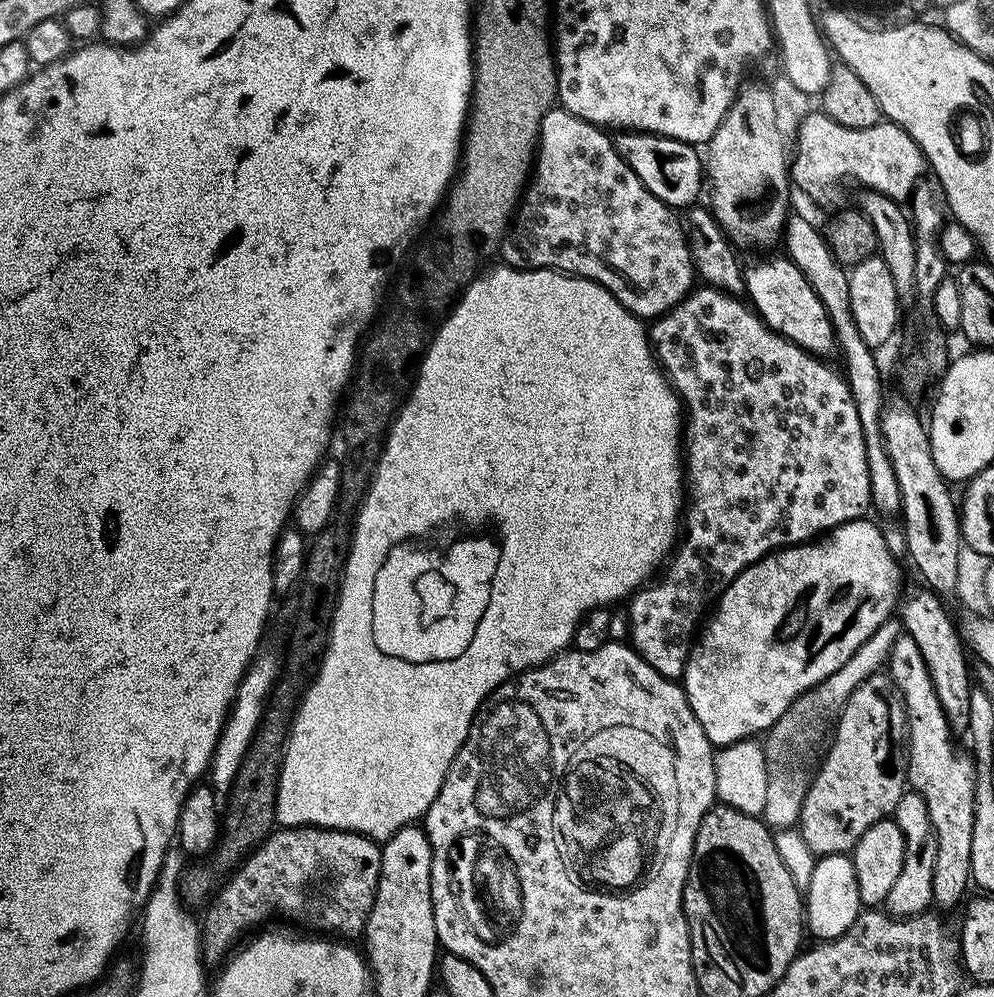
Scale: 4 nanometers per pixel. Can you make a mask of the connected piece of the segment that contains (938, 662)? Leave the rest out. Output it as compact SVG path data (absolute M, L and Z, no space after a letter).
M923 591L912 592L909 596L907 593L899 601L898 617L900 616L901 622L904 623L903 631L910 638L914 638L914 642L926 662L930 682L934 682L938 702L942 702L942 710L946 714L953 733L964 734L967 733L970 722L970 692L974 685L974 680L971 680L968 674L968 662L964 658L966 645L954 620L952 624L947 610L944 609L945 601L934 591Z

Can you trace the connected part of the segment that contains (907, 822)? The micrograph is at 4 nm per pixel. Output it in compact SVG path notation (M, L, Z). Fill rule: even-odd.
M908 790L902 798L898 798L894 819L898 830L902 830L904 857L902 858L902 871L898 873L898 879L894 882L890 894L885 898L883 907L891 915L901 918L917 916L919 912L929 911L934 904L931 891L934 862L938 855L938 838L934 834L934 826L926 810L926 802L917 792Z

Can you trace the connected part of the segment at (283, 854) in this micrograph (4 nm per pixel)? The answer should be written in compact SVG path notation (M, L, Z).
M338 828L274 830L240 861L207 905L204 920L202 916L205 961L223 961L237 947L236 939L243 932L259 929L264 926L259 924L266 923L271 916L297 920L308 927L305 929L336 938L359 937L374 906L380 881L380 850L377 841Z

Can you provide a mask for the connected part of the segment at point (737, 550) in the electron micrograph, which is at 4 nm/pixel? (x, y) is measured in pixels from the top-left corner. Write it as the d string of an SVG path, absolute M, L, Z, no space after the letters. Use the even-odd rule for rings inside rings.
M711 286L700 287L689 292L679 304L659 317L652 328L652 344L656 347L657 358L660 359L659 367L686 409L686 423L682 428L682 460L686 465L686 511L682 516L682 535L663 571L651 582L637 588L627 601L629 604L626 604L631 647L635 648L651 668L658 670L658 674L674 681L683 677L702 617L709 611L710 605L719 600L721 594L731 586L739 572L746 570L751 564L757 564L769 552L811 541L821 534L831 532L840 524L861 519L867 513L864 511L869 511L872 502L870 466L866 462L866 438L862 434L862 422L858 422L858 406L854 406L854 398L850 394L850 386L843 371L839 367L831 368L824 364L828 362L821 357L792 344L779 332L772 331L743 299L740 301L735 295Z

